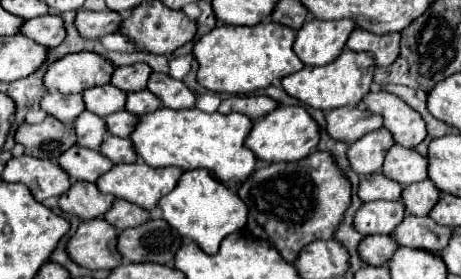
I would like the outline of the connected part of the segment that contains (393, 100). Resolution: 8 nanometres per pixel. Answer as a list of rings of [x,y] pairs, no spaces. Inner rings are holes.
[[[379,89],[371,91],[363,103],[369,107],[369,111],[383,115],[383,127],[393,133],[399,145],[417,147],[427,137],[423,117],[397,95]]]

